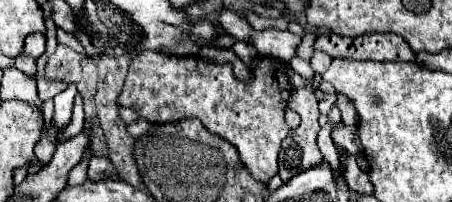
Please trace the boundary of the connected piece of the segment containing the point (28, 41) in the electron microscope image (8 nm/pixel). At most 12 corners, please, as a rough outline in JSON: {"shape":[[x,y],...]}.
{"shape":[[45,33],[25,39],[23,55],[41,57],[45,53]]}

